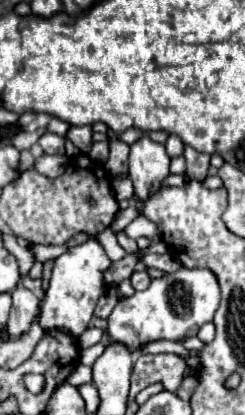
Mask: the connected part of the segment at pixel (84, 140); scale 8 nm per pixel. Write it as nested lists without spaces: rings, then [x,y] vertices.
[[[72,126],[66,138],[70,138],[82,154],[88,154],[92,148],[92,126]]]

